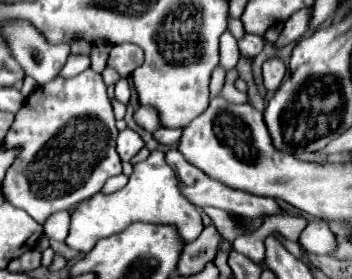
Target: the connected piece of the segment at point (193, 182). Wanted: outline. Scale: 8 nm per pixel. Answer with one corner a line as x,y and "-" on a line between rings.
168,150
166,152
166,162
172,166
172,170
176,172
178,176
178,186
180,186
180,192
190,200
194,202
196,206
200,208
206,208
206,206
214,206
214,208
222,208
226,212
234,212
234,214
240,214
244,218
260,218
260,216
274,216
274,214
280,214
282,208
280,204
274,200
274,198
266,198
266,196
256,196
256,194
248,194
244,190
236,190
236,188
230,188
214,178
210,178
208,174
204,174
200,168
192,166
178,150

